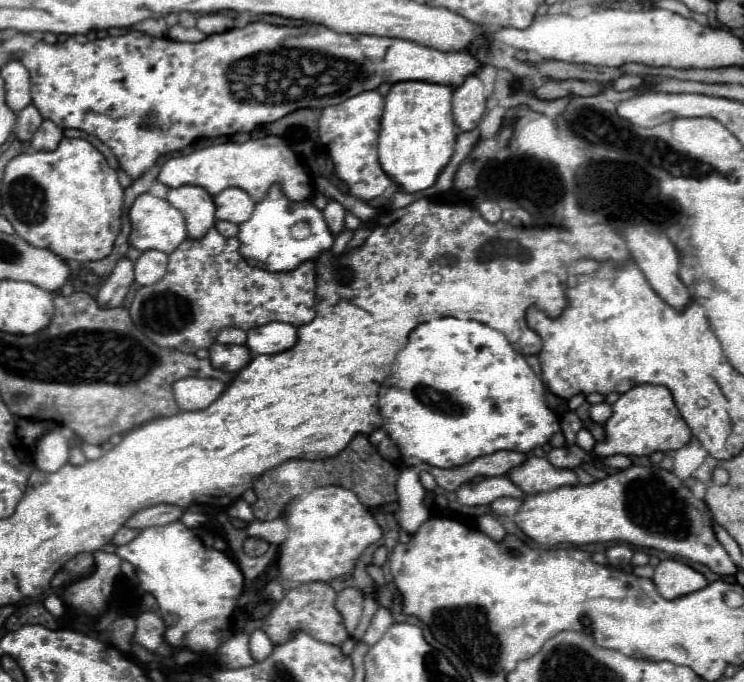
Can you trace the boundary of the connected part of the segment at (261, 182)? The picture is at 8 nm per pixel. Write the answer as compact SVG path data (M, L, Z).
M268 135L262 139L250 139L246 143L218 143L204 149L196 149L188 155L170 157L158 173L158 181L168 187L180 185L200 185L210 195L218 195L222 189L240 187L244 189L256 203L266 197L270 185L282 185L282 193L290 197L290 201L308 201L312 195L310 177L302 167L296 153L286 145L286 141L278 135Z

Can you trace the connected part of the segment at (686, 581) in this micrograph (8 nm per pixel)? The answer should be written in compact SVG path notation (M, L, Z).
M676 559L660 561L652 579L660 595L666 599L676 599L680 595L704 589L708 585L708 579L700 571Z

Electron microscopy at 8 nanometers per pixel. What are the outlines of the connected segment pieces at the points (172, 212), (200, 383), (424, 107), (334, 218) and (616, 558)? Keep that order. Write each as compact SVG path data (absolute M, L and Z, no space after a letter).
M144 193L134 201L130 219L130 245L140 251L158 249L170 255L188 237L184 215L166 199L158 199L150 193Z
M186 377L176 381L172 389L180 411L200 411L200 409L206 409L210 401L216 401L222 395L222 389L226 389L226 383L218 379Z
M426 81L394 83L386 95L378 157L382 169L406 191L416 193L434 185L454 153L456 125L452 117L452 87Z
M328 201L326 209L324 209L324 217L326 217L326 223L330 225L330 231L334 235L342 233L346 227L344 227L344 215L346 215L346 209L336 203L336 201Z
M612 545L606 551L606 557L614 567L626 567L632 561L632 549L628 545Z

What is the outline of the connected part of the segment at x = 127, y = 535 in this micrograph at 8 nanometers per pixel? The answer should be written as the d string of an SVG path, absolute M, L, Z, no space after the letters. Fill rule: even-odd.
M122 527L122 529L114 535L112 543L114 543L116 547L120 547L120 545L126 545L128 541L132 541L136 535L138 535L138 529L128 529L128 527Z

